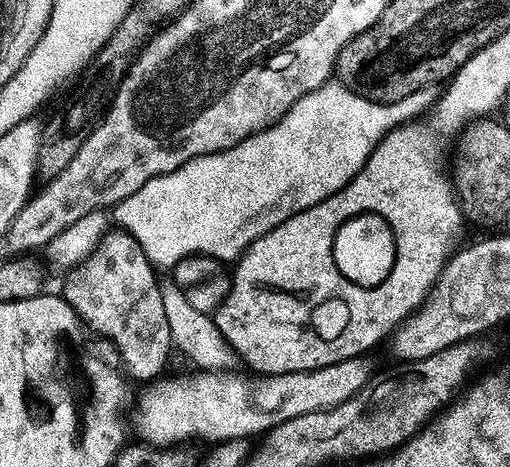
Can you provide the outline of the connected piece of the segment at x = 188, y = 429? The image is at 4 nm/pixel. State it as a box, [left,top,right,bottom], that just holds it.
[134,356,372,447]

